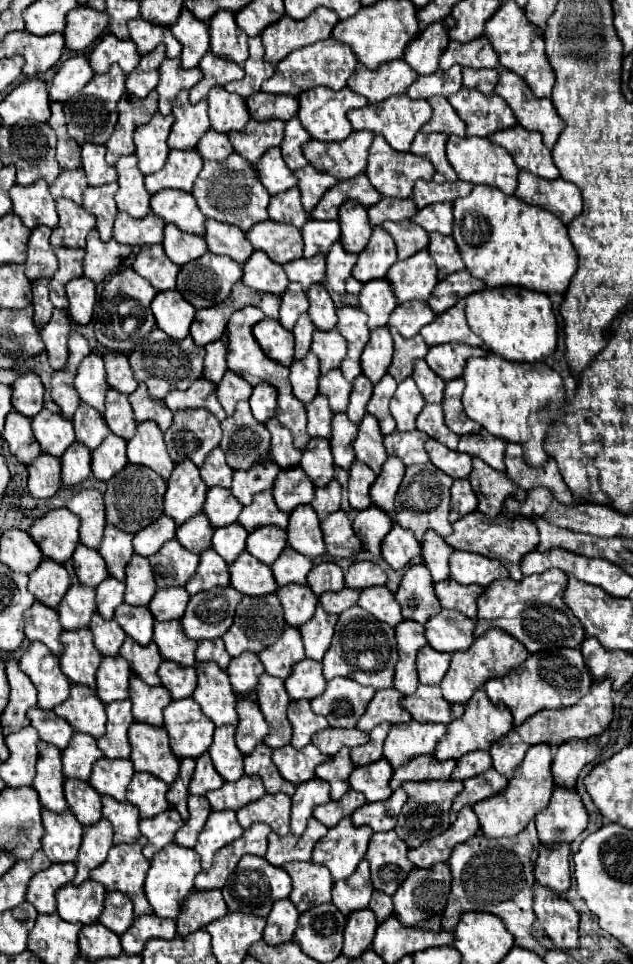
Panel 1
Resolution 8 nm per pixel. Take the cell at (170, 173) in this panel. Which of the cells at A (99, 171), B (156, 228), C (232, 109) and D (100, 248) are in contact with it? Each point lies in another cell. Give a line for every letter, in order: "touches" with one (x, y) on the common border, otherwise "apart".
A: apart
B: apart
C: apart
D: apart

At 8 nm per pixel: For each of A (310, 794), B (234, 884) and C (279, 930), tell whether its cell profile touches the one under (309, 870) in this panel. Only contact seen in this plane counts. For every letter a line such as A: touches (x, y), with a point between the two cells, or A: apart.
A: apart
B: touches (290, 879)
C: touches (294, 905)

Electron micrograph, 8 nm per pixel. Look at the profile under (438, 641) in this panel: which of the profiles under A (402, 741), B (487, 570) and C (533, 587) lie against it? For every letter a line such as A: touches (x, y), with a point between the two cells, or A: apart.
A: apart
B: apart
C: touches (473, 629)

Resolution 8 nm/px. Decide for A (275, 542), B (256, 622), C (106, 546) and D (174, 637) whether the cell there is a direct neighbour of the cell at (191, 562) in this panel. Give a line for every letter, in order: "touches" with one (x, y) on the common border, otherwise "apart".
A: apart
B: apart
C: apart
D: apart

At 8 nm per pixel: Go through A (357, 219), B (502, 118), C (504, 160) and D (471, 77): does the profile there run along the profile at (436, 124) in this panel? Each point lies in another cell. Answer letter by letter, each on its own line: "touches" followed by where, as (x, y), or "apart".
A: apart
B: touches (457, 114)
C: touches (457, 135)
D: apart

